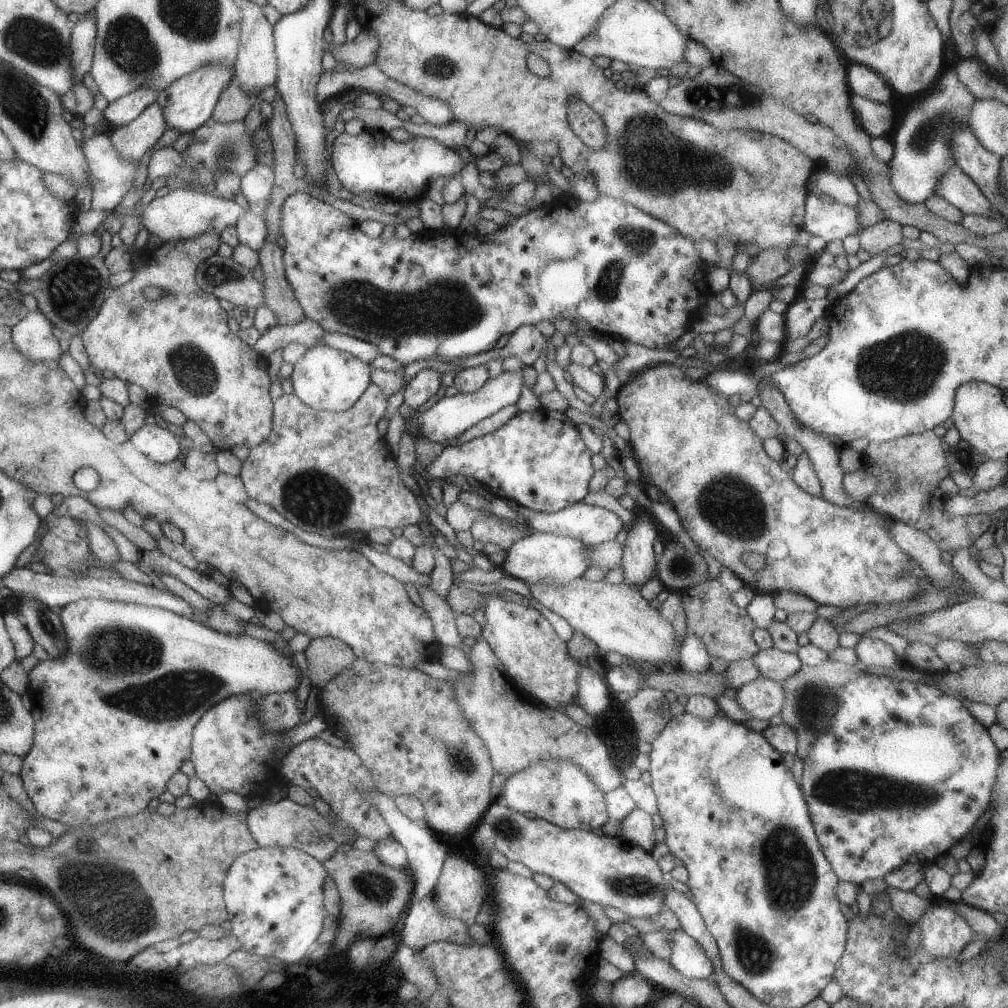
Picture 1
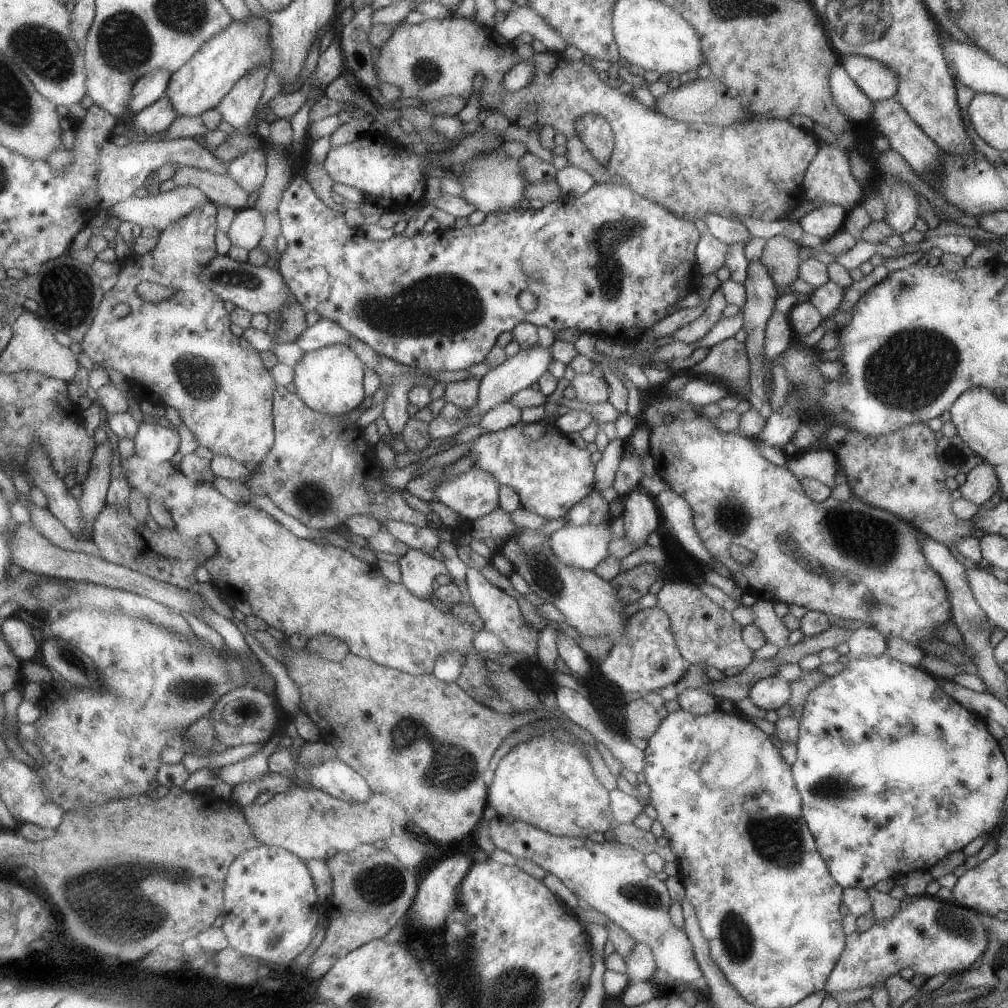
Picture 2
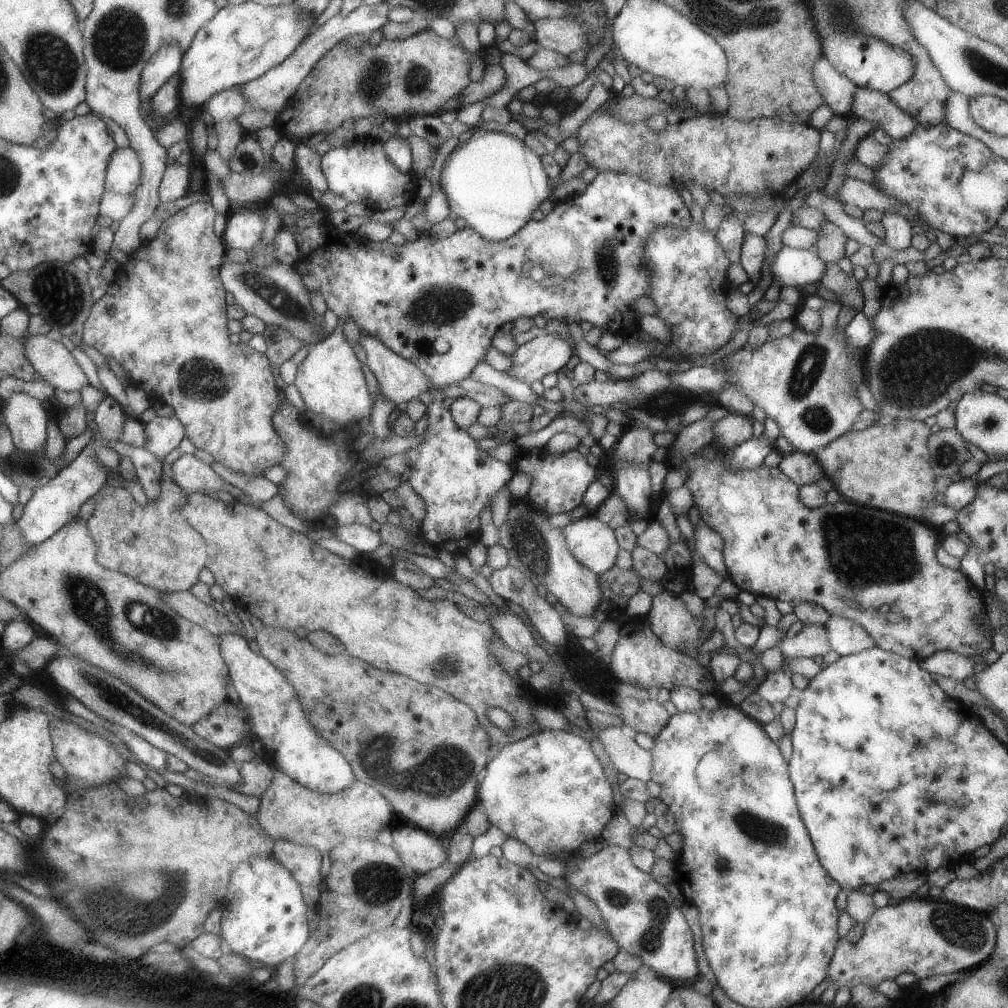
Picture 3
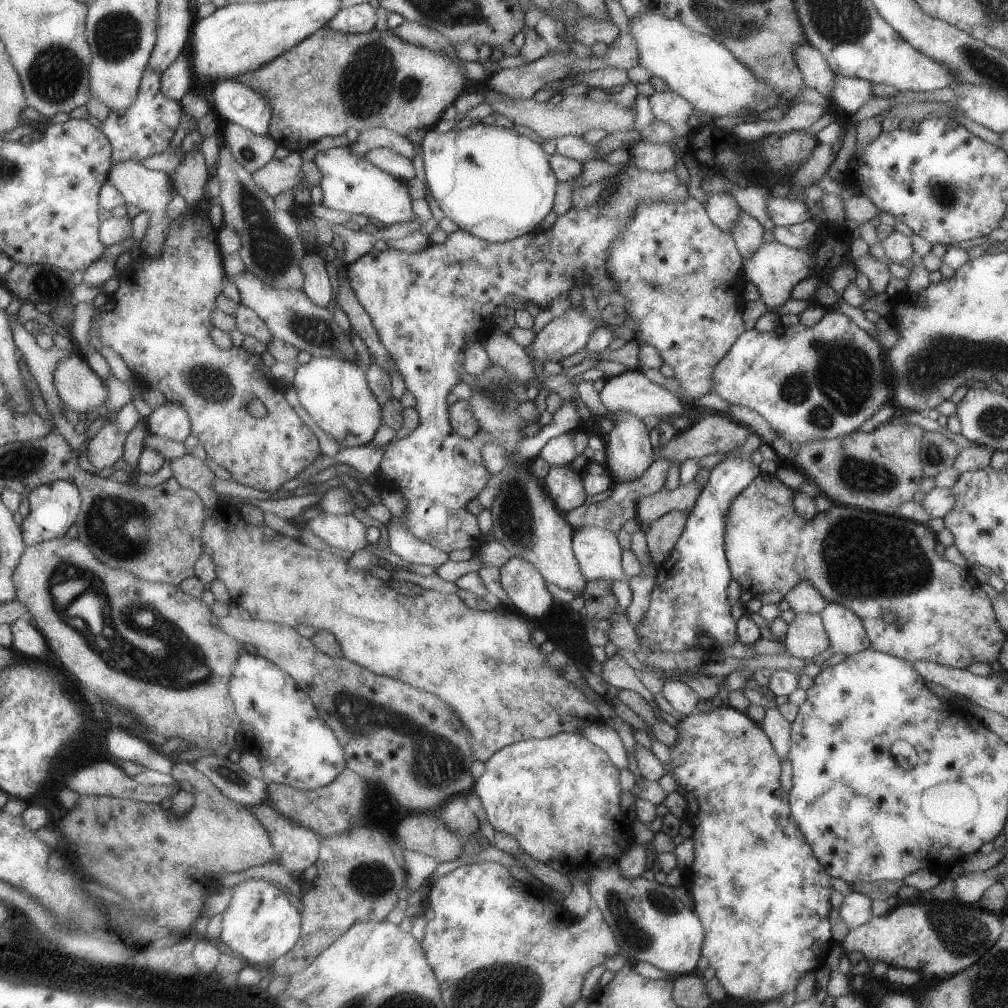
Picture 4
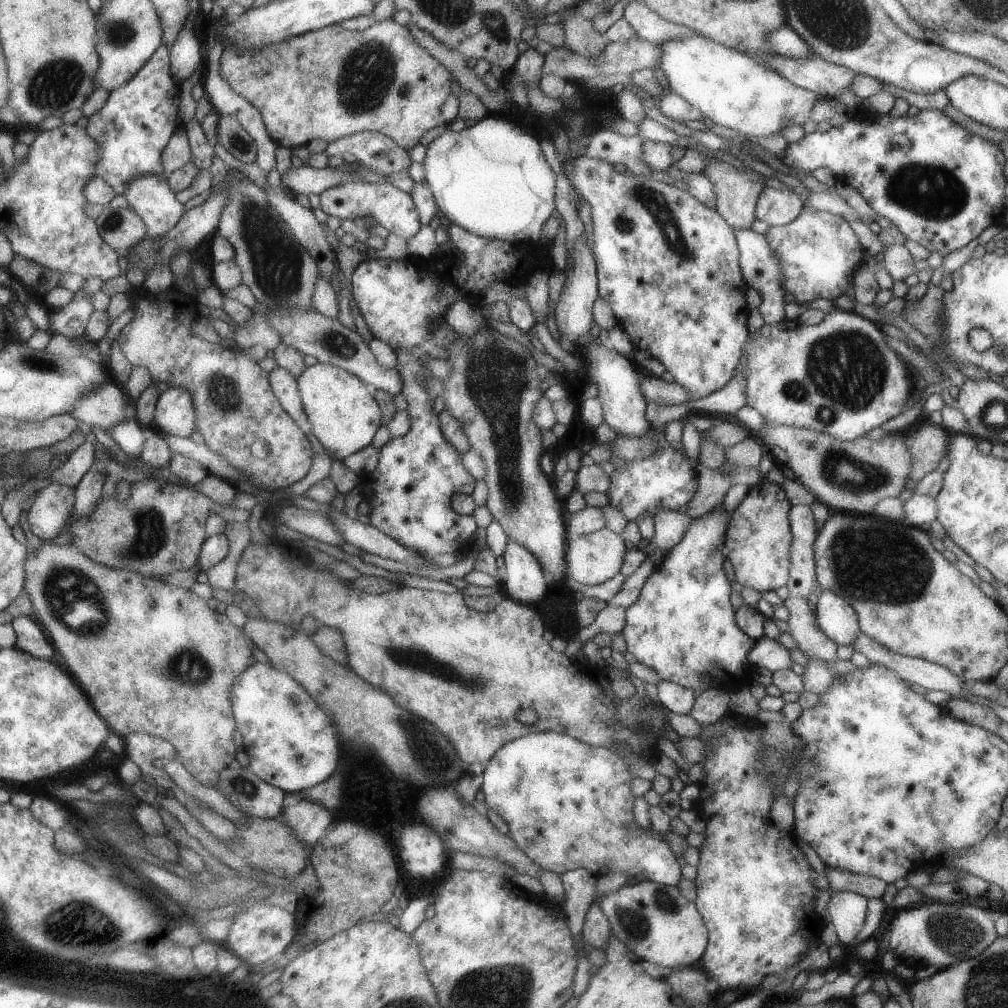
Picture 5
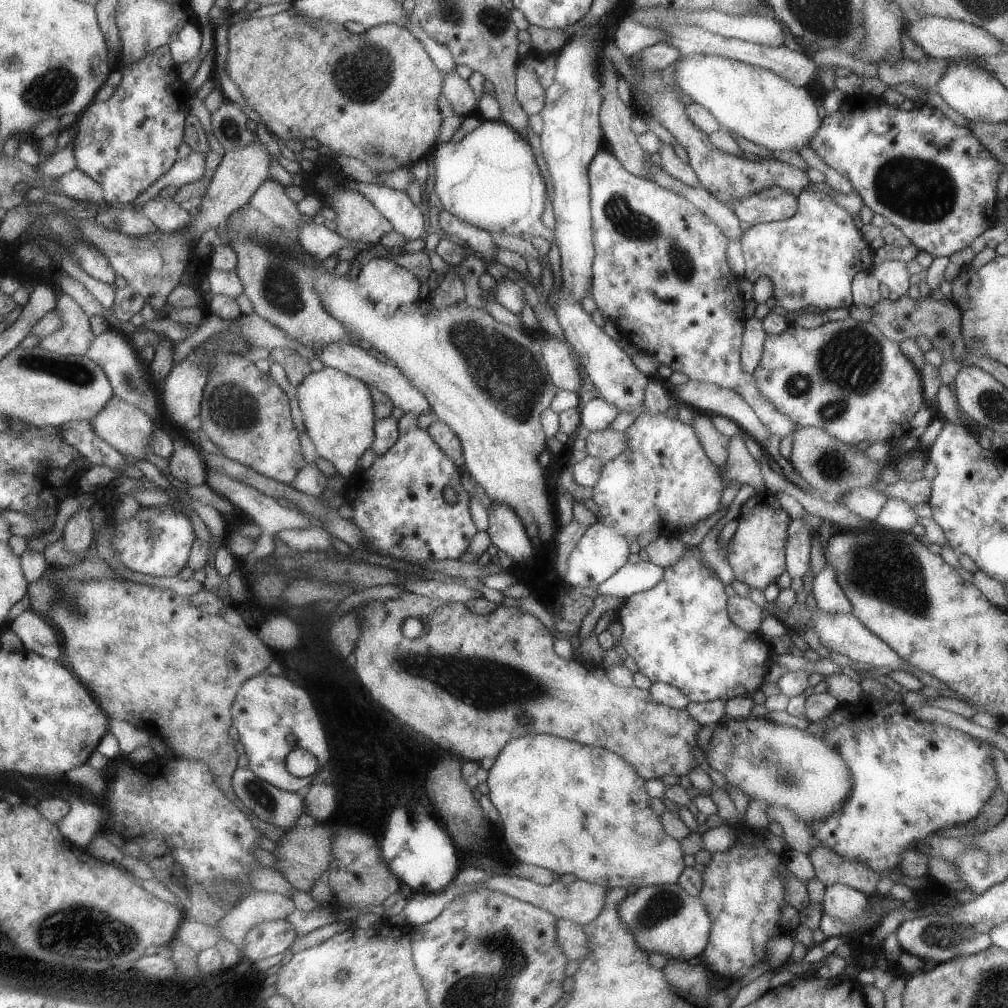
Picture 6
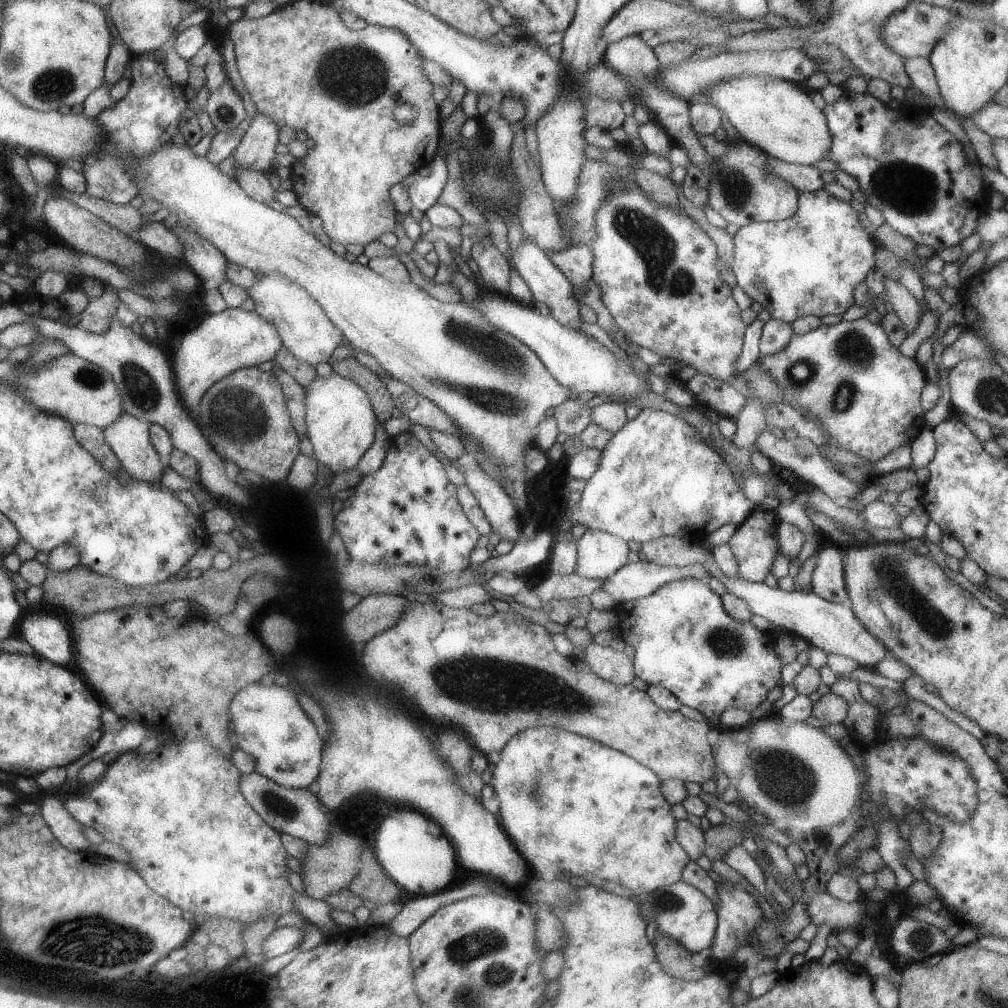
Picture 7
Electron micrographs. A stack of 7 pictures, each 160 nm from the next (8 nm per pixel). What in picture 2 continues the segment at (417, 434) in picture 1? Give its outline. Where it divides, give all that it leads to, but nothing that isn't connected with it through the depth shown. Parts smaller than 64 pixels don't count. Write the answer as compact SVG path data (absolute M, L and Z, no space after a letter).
M539 342L532 348L521 349L516 356L507 358L504 364L492 368L489 372L482 377L479 385L479 399L470 410L462 410L458 406L454 406L450 402L446 402L444 409L439 416L446 418L446 420L466 420L470 416L484 415L498 404L506 403L510 400L510 396L514 396L516 392L521 392L529 388L538 381L538 378L549 370L550 362L554 360L552 356L552 348L544 348Z

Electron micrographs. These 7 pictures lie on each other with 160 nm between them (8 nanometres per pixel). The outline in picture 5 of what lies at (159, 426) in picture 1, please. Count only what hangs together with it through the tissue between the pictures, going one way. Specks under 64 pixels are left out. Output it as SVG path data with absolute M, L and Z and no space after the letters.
M169 387L158 397L154 422L166 434L190 437L196 428L192 395L182 387Z

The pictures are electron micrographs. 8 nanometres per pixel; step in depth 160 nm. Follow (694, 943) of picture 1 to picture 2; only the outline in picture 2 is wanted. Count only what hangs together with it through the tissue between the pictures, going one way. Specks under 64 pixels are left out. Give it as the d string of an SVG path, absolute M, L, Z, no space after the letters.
M492 816L488 822L488 834L490 842L496 848L509 852L516 859L524 859L555 874L560 880L584 902L588 902L592 908L603 912L612 920L613 926L622 927L628 936L635 942L646 943L655 954L655 961L658 973L667 977L672 983L677 983L680 987L690 987L698 990L701 997L705 997L709 992L707 980L698 964L688 935L684 929L679 929L670 919L669 908L673 903L670 892L664 881L660 881L656 873L646 864L645 854L630 845L606 839L603 843L591 841L588 837L561 837L547 833L541 828L524 823L521 820L507 822L500 816Z

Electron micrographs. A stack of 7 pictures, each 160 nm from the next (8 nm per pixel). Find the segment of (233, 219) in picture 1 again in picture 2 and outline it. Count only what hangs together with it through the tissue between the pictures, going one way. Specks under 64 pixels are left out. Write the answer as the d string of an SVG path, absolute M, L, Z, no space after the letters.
M177 186L168 192L158 192L136 198L135 195L107 209L108 216L116 216L122 222L129 221L141 227L154 226L162 232L171 224L188 216L196 207L211 202L204 192L191 186Z

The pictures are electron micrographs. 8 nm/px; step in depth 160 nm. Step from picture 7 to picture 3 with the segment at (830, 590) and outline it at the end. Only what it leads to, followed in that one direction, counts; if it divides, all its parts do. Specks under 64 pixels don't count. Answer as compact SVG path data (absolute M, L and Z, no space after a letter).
M832 615L825 627L828 629L831 647L841 656L859 653L877 646L866 629L849 618Z

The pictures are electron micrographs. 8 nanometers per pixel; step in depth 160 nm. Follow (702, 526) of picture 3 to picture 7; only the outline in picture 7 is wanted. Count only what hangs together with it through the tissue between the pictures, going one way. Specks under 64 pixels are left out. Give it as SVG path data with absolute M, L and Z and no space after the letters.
M688 577L667 582L652 594L629 600L617 611L621 614L625 642L636 650L633 660L635 676L648 685L666 688L678 697L682 705L699 710L715 725L718 716L730 706L752 712L768 691L776 686L784 665L776 654L776 637L758 630L752 622L732 618L708 581Z

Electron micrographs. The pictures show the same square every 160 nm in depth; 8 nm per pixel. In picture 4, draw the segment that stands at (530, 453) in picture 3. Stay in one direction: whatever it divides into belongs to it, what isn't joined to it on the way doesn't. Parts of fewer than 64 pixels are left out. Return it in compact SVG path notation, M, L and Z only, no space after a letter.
M572 463L566 466L550 466L543 485L563 514L584 505L588 495L584 488L582 473L576 472Z

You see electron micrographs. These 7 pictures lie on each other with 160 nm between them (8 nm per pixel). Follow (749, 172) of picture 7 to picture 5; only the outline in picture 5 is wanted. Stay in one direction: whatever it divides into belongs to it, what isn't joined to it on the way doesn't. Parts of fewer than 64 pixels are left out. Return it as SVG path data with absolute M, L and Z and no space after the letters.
M764 187L757 200L754 216L771 227L794 222L805 207L804 198L793 190Z

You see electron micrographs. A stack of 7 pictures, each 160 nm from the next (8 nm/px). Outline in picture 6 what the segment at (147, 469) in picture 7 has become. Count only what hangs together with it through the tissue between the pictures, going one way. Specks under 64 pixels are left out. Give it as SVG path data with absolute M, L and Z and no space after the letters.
M112 395L105 407L88 422L94 432L118 452L146 460L151 434L157 424L143 410Z

